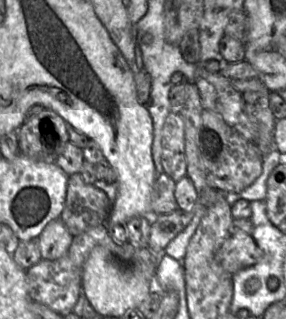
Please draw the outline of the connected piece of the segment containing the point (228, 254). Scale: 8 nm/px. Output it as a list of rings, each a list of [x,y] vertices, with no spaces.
[[[238,233],[229,237],[219,248],[215,260],[224,270],[234,275],[240,269],[258,263],[263,257],[262,249],[252,235]]]

